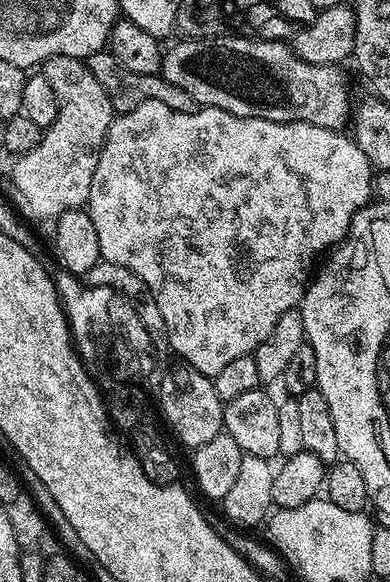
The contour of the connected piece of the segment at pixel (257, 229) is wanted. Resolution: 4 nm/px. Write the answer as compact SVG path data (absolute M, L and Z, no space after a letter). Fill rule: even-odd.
M149 99L128 113L119 113L111 122L103 150L99 152L97 171L93 171L93 187L89 187L85 208L93 219L93 228L97 230L97 243L101 243L100 258L133 271L133 275L140 277L153 295L157 311L161 311L161 319L167 328L167 344L174 356L176 353L186 364L214 379L217 371L222 371L233 359L241 359L241 355L246 353L254 354L256 347L269 339L273 327L277 327L277 319L302 302L304 288L316 264L315 253L326 254L334 249L346 238L355 212L373 201L373 166L365 151L361 151L354 139L345 134L313 123L238 117L229 111L210 107L201 107L192 113L173 111L173 107L157 99Z

